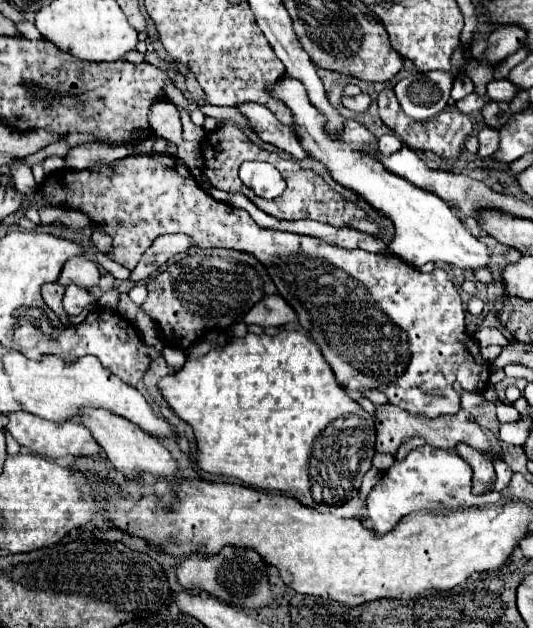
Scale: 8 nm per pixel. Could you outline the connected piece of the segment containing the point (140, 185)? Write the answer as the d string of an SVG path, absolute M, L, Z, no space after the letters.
M160 153L132 155L108 165L92 165L82 171L62 169L46 175L46 179L38 185L38 191L46 195L54 207L68 207L88 215L90 225L112 237L112 251L108 257L130 271L154 239L166 233L188 235L192 239L192 247L222 247L254 255L266 267L278 293L296 311L300 325L320 347L324 359L336 375L336 381L346 389L364 391L376 387L386 393L392 405L426 417L458 413L462 391L482 393L486 389L490 367L480 355L478 343L466 335L464 305L454 283L446 271L438 267L430 273L422 273L390 253L366 253L362 249L350 251L330 245L318 237L262 229L244 209L212 199L180 159Z

